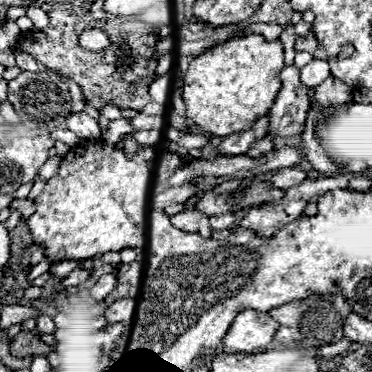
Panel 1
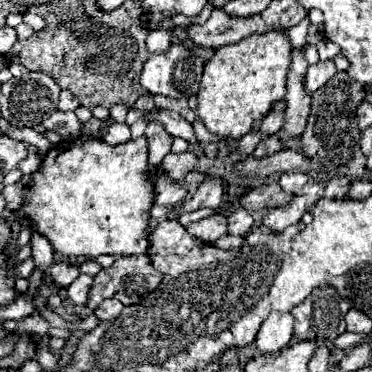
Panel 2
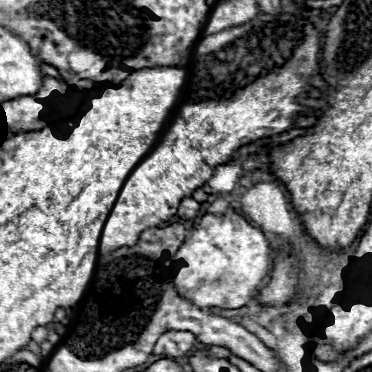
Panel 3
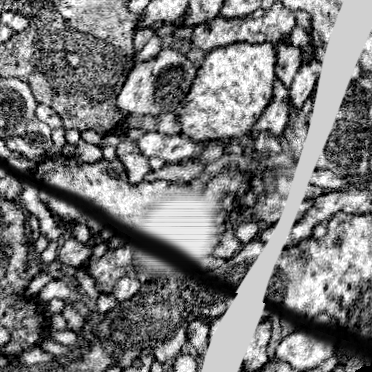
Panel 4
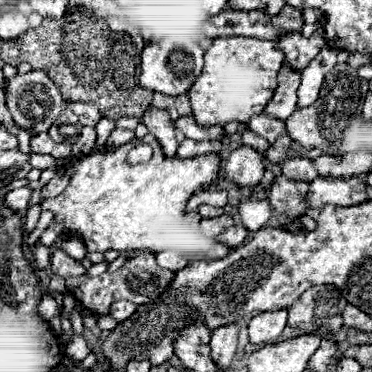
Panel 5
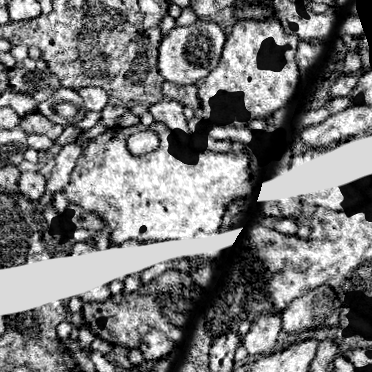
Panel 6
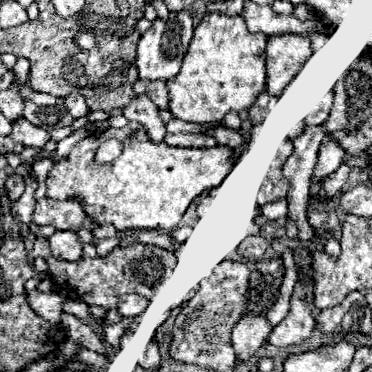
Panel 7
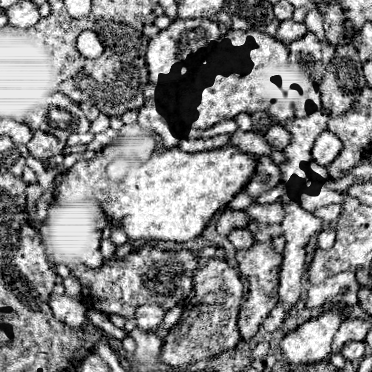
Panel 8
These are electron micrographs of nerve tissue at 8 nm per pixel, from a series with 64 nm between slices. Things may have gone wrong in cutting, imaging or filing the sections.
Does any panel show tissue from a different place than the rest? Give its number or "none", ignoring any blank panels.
3

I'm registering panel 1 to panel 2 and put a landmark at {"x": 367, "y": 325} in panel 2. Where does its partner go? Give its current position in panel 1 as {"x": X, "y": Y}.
{"x": 368, "y": 331}

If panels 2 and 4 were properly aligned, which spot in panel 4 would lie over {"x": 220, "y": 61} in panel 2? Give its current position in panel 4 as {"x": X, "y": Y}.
{"x": 209, "y": 69}

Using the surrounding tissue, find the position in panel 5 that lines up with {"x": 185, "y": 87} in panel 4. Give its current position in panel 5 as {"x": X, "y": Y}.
{"x": 194, "y": 75}

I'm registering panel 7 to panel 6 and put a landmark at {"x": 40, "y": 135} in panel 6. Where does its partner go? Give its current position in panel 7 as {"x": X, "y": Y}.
{"x": 25, "y": 140}

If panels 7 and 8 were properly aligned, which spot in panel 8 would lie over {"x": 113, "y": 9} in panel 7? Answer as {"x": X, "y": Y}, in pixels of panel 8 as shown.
{"x": 120, "y": 14}

